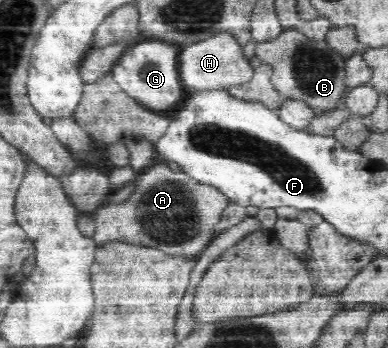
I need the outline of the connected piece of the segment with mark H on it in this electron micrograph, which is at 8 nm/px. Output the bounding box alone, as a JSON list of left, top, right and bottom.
[179,31,254,90]

